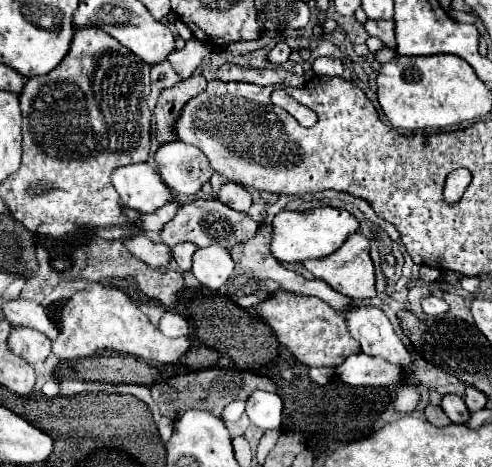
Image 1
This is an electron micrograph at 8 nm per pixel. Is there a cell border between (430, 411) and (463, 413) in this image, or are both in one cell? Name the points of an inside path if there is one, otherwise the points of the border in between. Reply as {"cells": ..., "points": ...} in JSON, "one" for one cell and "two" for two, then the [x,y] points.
{"cells":"two","points":[[441,405],[441,408],[445,411],[445,414],[447,414],[452,423]]}

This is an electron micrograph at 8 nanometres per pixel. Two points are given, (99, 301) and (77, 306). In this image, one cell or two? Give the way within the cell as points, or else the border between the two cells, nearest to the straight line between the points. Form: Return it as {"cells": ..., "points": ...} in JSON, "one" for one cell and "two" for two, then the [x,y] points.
{"cells":"one","points":[[87,297]]}

